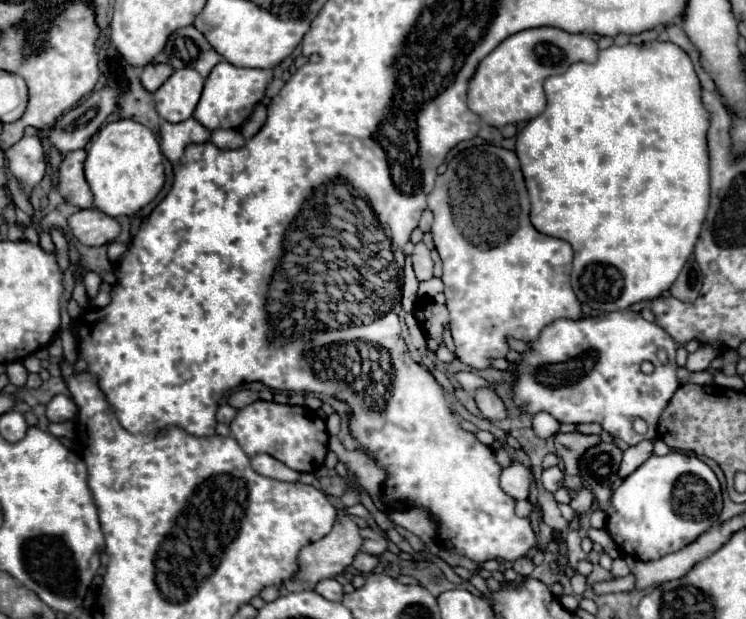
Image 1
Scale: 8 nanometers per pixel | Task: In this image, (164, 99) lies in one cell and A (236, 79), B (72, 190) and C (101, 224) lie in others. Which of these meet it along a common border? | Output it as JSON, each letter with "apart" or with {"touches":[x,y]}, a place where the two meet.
{"A":{"touches":[199,97]},"B":"apart","C":"apart"}

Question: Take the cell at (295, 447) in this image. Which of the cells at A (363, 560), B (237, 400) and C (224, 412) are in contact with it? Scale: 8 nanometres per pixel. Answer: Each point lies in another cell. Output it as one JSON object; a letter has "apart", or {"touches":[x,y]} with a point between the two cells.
{"A":"apart","B":{"touches":[249,404]},"C":{"touches":[234,418]}}

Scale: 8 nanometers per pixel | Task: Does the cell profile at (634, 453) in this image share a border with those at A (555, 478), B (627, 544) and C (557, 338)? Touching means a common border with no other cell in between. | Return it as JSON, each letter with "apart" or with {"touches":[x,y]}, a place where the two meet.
{"A":"apart","B":{"touches":[636,468]},"C":{"touches":[639,442]}}

